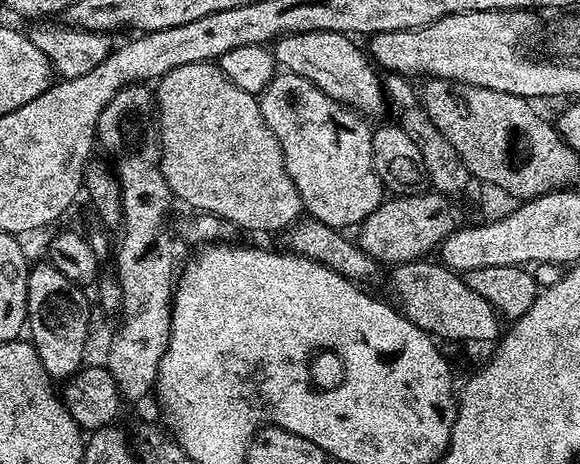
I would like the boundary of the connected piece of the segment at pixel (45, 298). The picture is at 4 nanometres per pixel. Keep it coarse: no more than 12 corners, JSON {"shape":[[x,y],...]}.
{"shape":[[51,262],[28,273],[27,335],[53,381],[80,371],[83,287]]}

